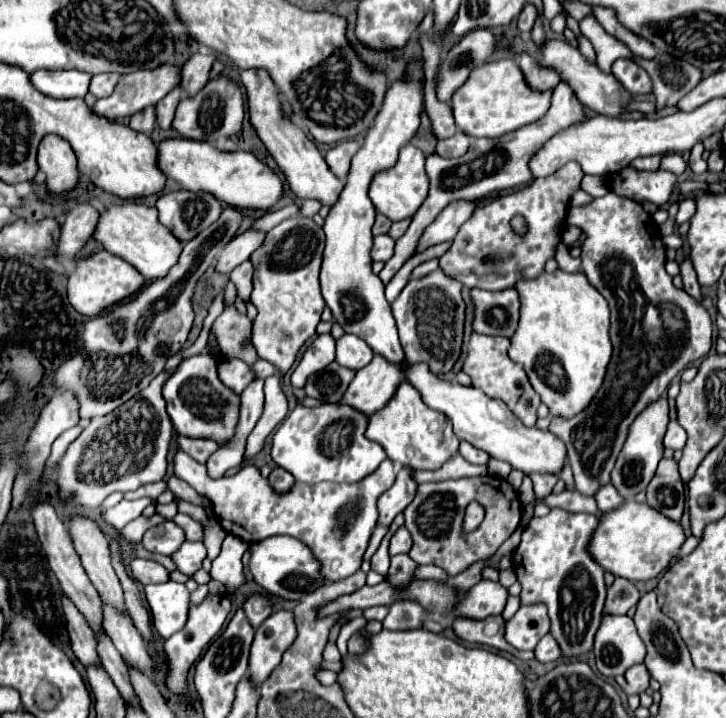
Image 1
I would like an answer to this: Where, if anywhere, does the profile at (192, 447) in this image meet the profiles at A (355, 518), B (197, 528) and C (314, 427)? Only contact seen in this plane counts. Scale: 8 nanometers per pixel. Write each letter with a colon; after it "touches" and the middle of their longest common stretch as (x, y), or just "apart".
A: touches (191, 457)
B: apart
C: apart

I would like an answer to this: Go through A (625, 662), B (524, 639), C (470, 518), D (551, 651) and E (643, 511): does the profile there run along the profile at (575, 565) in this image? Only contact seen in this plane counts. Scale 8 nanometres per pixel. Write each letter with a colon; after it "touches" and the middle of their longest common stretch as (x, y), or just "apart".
A: touches (597, 629)
B: touches (546, 612)
C: apart
D: touches (556, 643)
E: touches (591, 553)

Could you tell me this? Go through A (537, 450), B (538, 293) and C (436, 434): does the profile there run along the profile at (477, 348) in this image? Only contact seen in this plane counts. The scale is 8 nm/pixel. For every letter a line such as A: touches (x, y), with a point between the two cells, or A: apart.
A: touches (504, 403)
B: touches (518, 363)
C: apart

